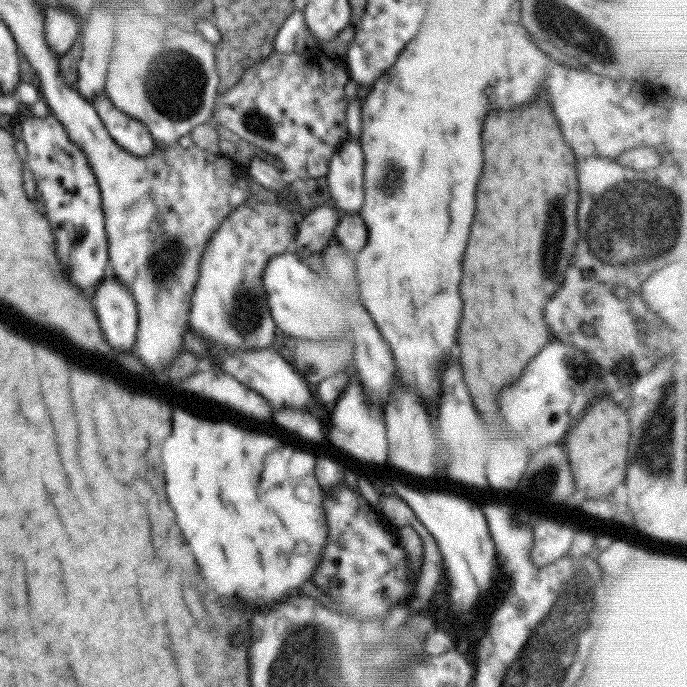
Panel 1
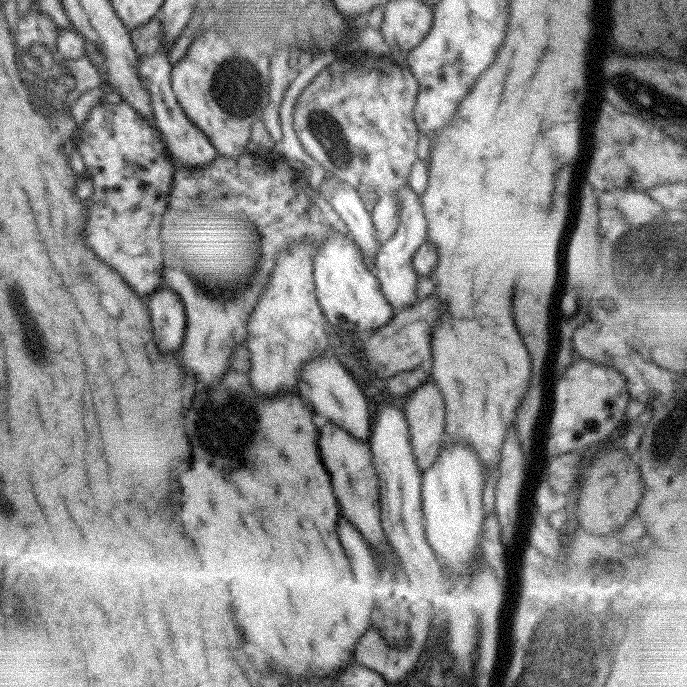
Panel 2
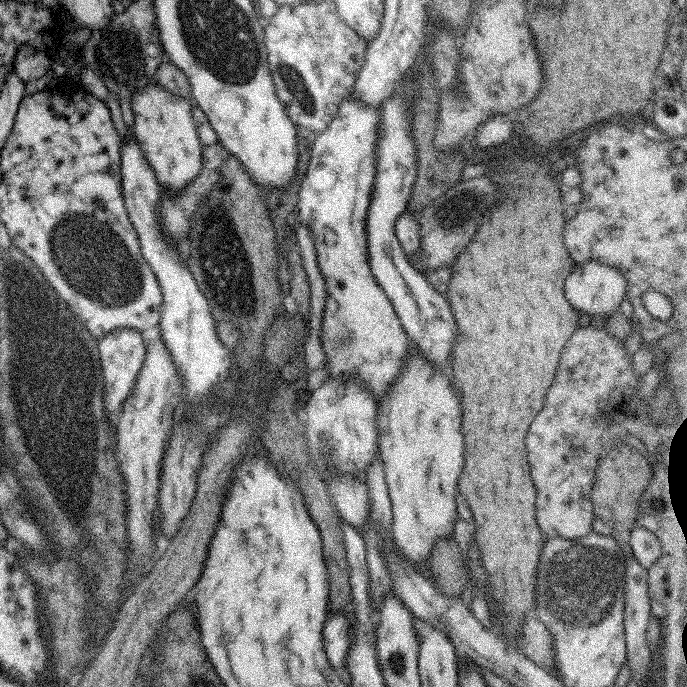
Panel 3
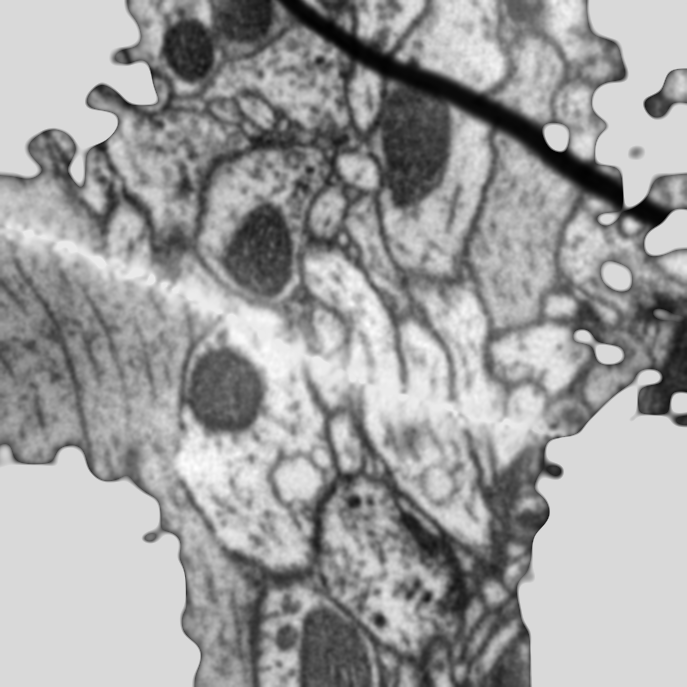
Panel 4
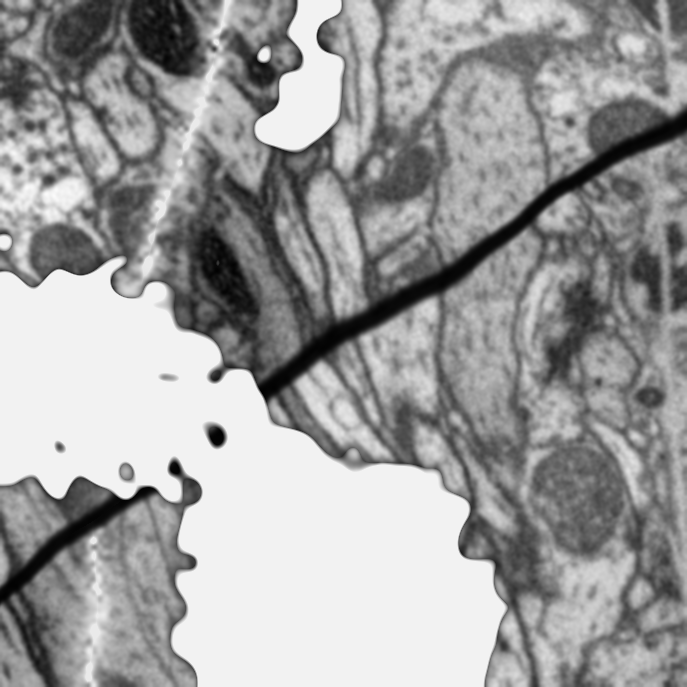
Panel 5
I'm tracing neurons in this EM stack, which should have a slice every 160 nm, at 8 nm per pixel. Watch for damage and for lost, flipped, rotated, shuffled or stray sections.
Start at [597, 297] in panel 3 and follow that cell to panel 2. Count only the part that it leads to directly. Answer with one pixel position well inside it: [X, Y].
[580, 412]

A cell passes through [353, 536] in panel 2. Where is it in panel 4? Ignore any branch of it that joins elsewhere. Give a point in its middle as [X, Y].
[347, 440]

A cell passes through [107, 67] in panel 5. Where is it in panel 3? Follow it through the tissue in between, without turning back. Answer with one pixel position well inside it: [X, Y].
[165, 128]

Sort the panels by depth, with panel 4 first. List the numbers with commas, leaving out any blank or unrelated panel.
4, 1, 2, 5, 3

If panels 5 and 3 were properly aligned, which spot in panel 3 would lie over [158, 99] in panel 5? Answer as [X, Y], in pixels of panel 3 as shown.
[205, 109]

